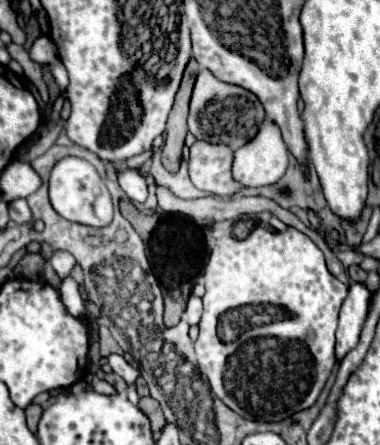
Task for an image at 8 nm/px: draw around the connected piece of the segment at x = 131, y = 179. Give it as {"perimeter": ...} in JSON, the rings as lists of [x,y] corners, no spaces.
{"perimeter":[[[127,168],[119,174],[119,186],[133,204],[143,204],[147,198],[145,176],[137,168]]]}

